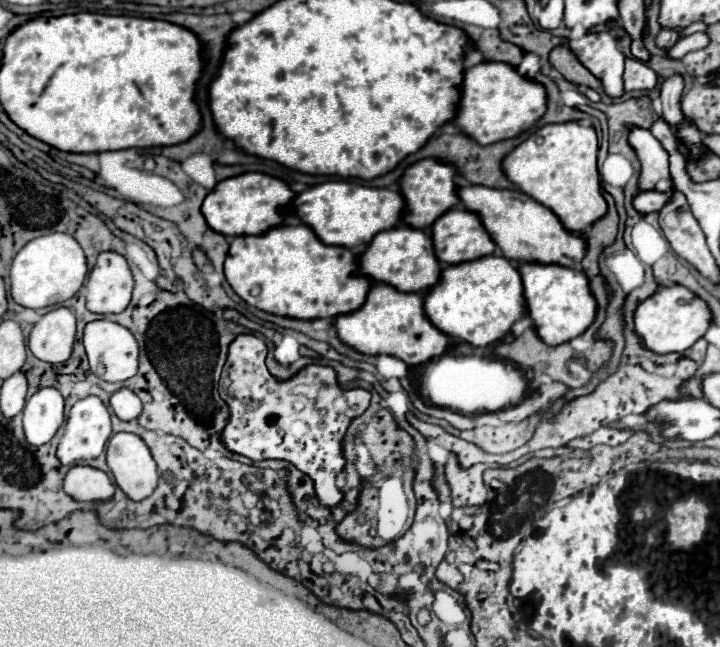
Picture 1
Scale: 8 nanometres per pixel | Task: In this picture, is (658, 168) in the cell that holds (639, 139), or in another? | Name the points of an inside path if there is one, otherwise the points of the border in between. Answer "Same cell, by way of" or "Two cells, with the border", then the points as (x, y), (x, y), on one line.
Same cell, by way of (651, 151)

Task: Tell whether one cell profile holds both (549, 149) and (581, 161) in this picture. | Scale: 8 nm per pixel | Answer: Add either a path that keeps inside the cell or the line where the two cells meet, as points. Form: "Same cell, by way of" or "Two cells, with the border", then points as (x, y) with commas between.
Same cell, by way of (565, 155)

